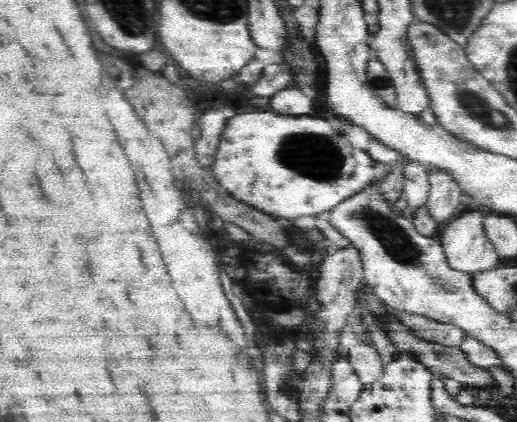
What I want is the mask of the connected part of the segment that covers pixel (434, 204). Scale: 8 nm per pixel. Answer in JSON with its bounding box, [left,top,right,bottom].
[426,165,463,222]

